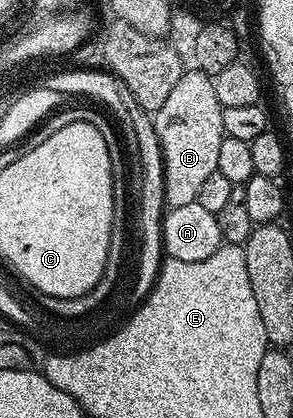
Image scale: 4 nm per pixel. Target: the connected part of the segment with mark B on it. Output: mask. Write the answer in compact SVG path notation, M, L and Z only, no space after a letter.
M187 70L177 82L177 86L173 86L169 98L165 98L161 110L153 113L155 133L163 151L163 199L167 208L196 203L205 178L217 172L217 157L224 138L221 126L223 110L221 102L217 102L217 90L213 90L212 77L198 70Z

